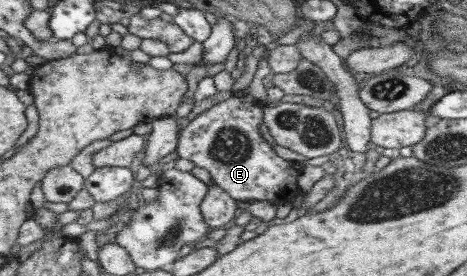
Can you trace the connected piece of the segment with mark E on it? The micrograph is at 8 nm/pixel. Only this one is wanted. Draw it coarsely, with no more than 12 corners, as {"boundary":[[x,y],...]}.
{"boundary":[[240,93],[178,130],[176,152],[236,201],[294,202],[301,167]]}

